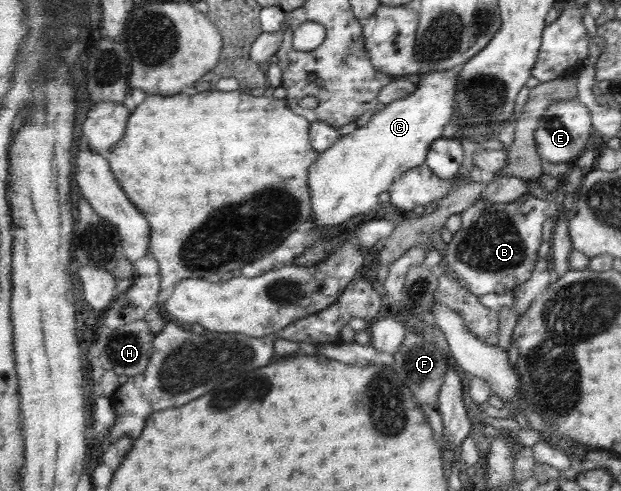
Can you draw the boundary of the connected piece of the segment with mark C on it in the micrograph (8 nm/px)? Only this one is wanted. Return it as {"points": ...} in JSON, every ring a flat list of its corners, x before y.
{"points":[[458,70,450,73,450,77,444,75,444,72,421,74,420,76,421,81,419,81,420,89,418,93,415,93,412,97,405,100,387,104,384,110,381,110,379,113,373,115,373,118,371,118,365,127,359,127,351,134,342,135,341,139,335,143,335,145,332,145,327,151,325,151,325,153,320,154,320,160,312,166,309,178,309,185,312,186,313,191,314,221,312,226,318,229,323,229,323,231,332,231,337,234,337,230,341,227,341,225,345,225,345,223,349,223,349,221,357,219,359,215,369,215,369,213,377,211,377,209,382,207,381,193,385,193,385,191,391,192,393,184,395,184,397,180,403,178,409,171,411,171,411,169,416,169,417,167,420,167,428,162,433,142,440,140,441,137,445,137,443,136,445,135,445,127,447,127,447,125,455,119,455,112,457,112,457,89,459,89,461,81,459,81]]}

